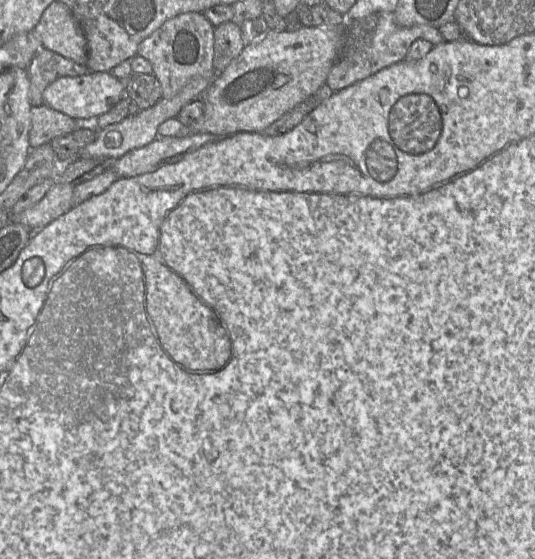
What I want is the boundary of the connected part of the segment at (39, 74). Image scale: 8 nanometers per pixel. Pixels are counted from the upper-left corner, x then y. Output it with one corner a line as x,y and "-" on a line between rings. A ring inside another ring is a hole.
41,49
27,67
30,80
29,101
32,107
43,105
43,92
48,85
61,77
82,76
91,72
86,65
80,65
53,51

